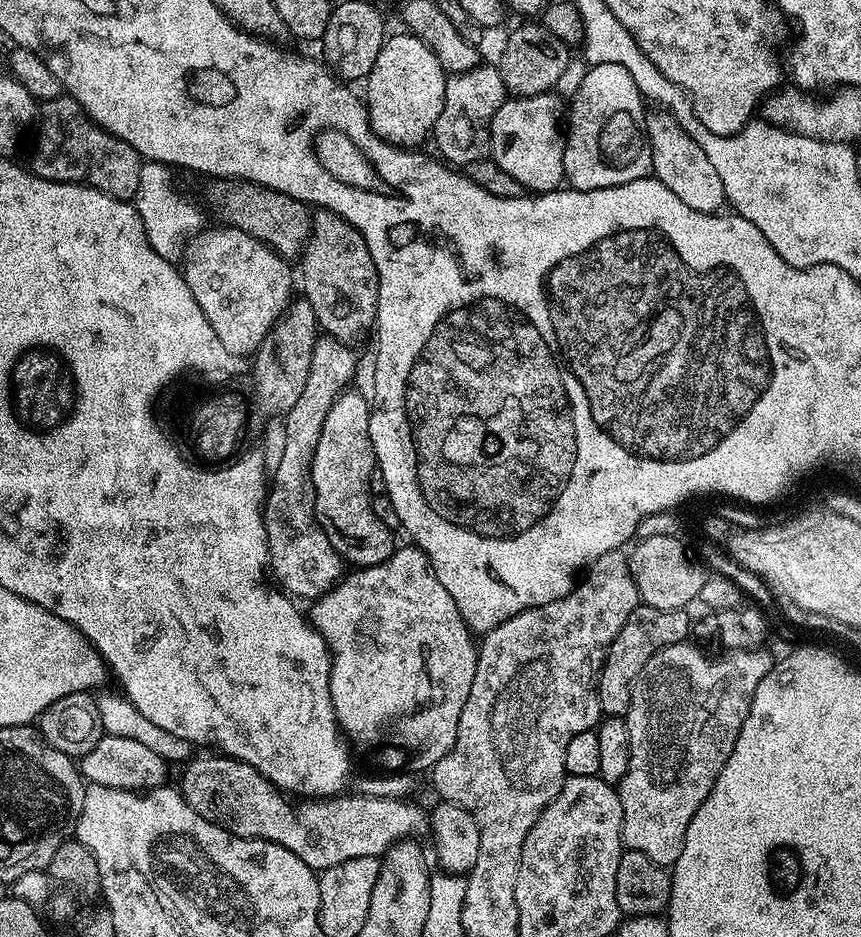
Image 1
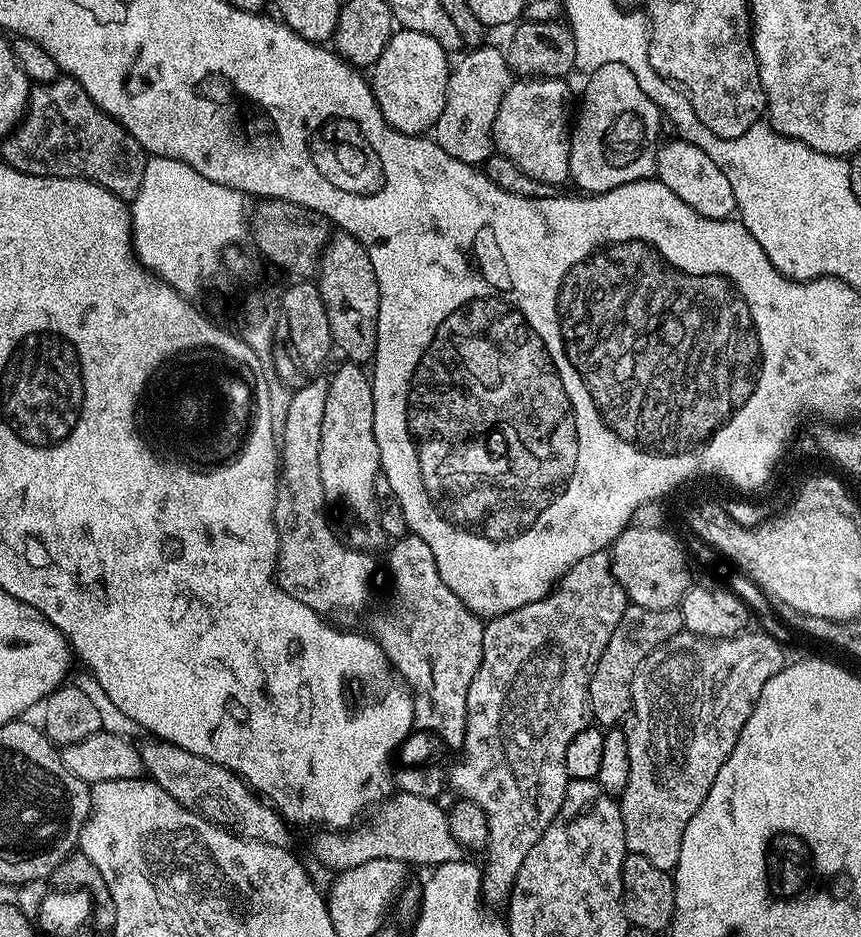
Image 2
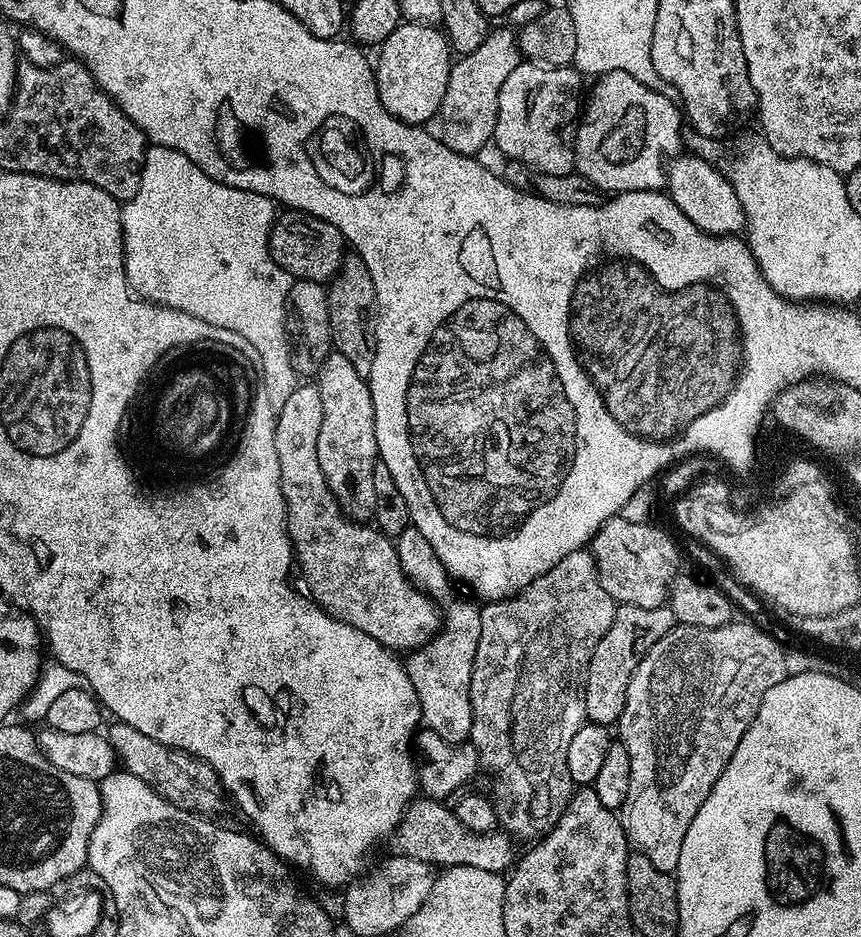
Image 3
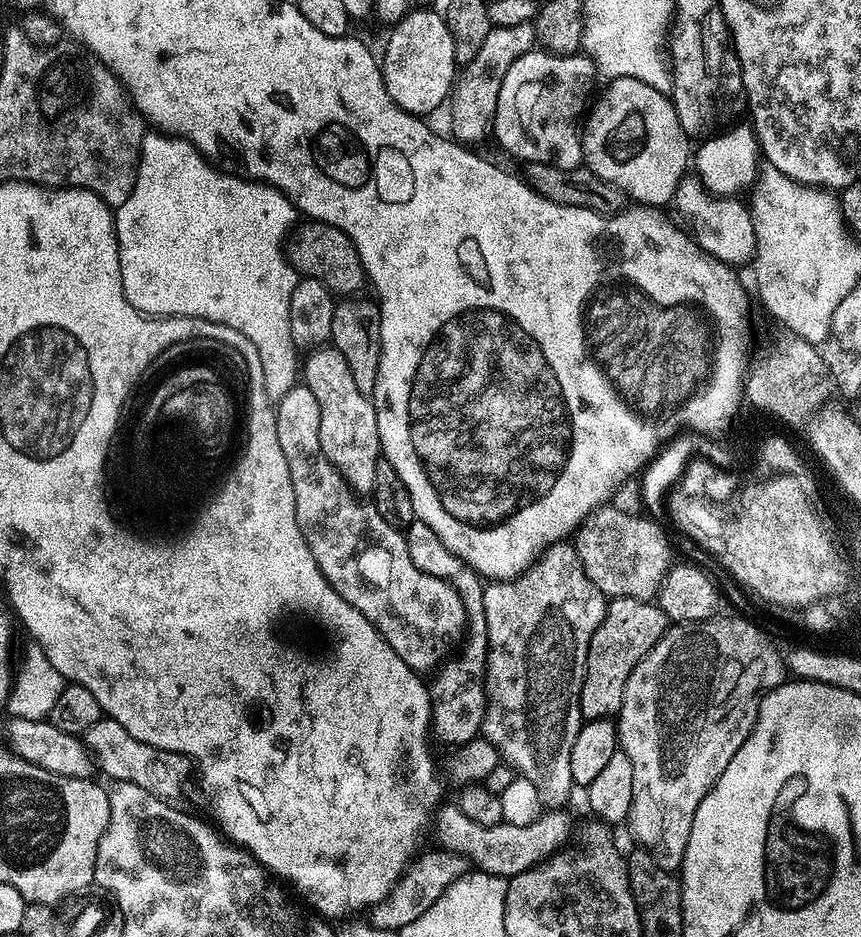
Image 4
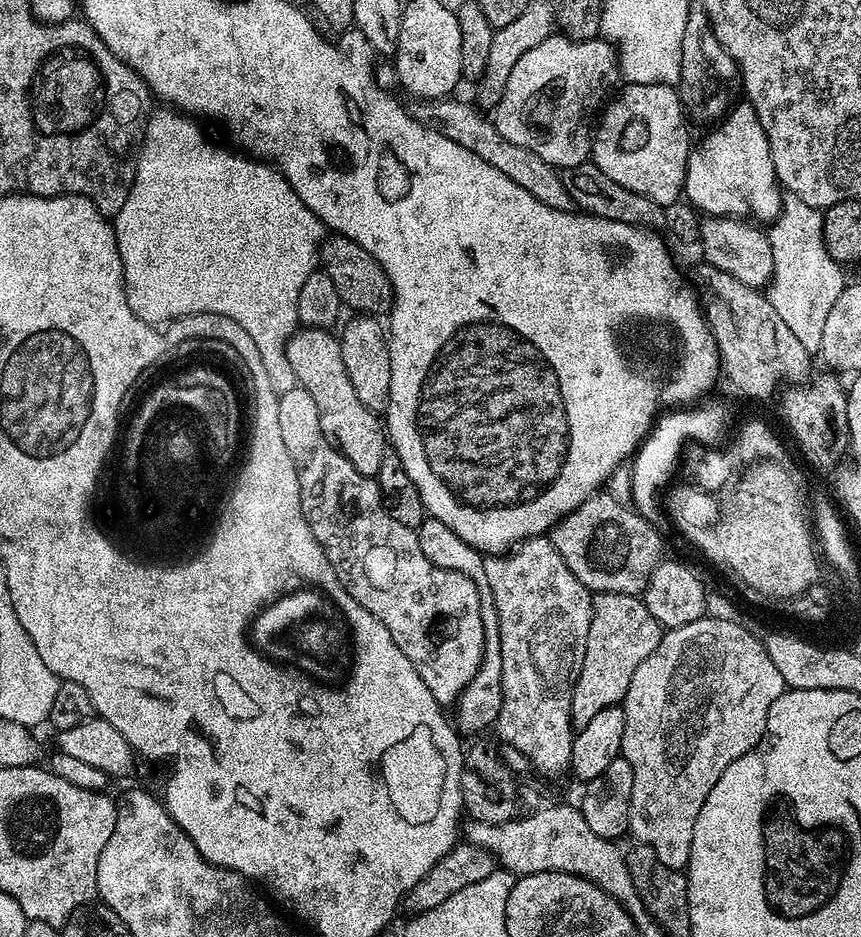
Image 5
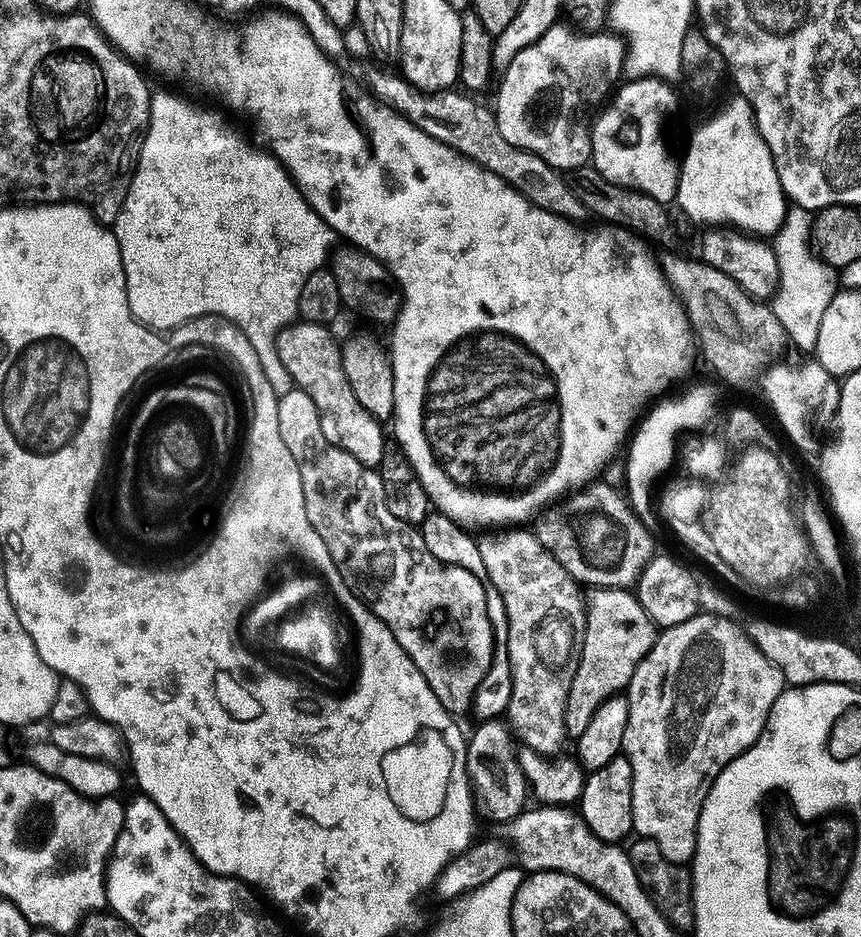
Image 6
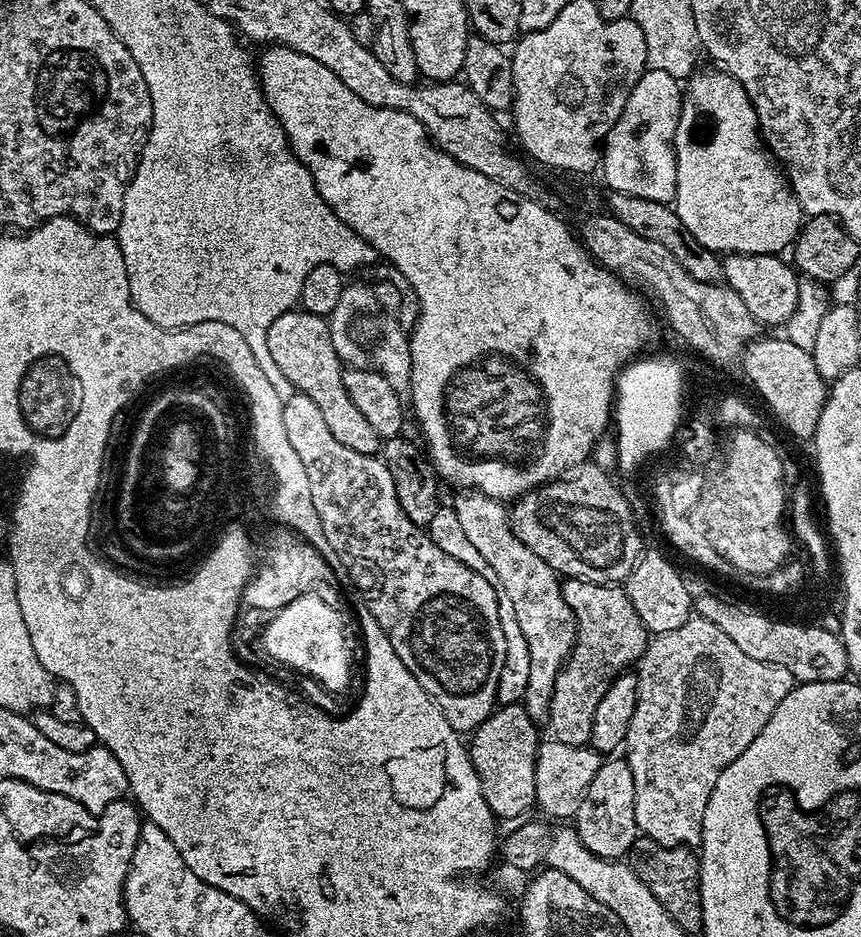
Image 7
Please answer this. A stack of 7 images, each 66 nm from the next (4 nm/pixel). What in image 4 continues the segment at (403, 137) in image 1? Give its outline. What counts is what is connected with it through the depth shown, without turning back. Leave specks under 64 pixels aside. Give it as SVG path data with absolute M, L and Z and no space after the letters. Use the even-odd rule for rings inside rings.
M428 8L409 10L405 16L391 25L388 36L388 45L384 48L382 71L384 85L388 91L388 99L399 111L409 112L411 116L427 117L427 112L432 112L440 103L449 99L458 75L458 65L454 54L454 38L448 29L447 19Z

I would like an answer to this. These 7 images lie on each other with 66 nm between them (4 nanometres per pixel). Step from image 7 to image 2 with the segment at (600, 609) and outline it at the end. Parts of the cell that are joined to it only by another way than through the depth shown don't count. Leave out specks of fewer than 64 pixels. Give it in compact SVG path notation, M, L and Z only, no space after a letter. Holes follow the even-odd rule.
M632 604L626 609L618 626L614 626L614 634L610 634L610 642L606 642L606 650L602 650L602 658L598 658L598 666L594 666L594 674L590 678L588 712L601 729L614 728L627 721L632 711L632 683L642 662L655 648L679 634L683 627L679 607L646 610Z

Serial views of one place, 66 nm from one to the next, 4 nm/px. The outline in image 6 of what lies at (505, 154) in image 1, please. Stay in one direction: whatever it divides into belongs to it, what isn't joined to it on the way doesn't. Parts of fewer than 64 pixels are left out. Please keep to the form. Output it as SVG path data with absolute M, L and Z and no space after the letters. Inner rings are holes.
M557 22L538 42L518 50L503 69L494 103L502 138L510 146L538 154L542 162L557 170L583 168L591 161L592 107L603 105L613 91L608 72L624 71L626 44L619 35L608 30L580 32L571 32L564 22Z

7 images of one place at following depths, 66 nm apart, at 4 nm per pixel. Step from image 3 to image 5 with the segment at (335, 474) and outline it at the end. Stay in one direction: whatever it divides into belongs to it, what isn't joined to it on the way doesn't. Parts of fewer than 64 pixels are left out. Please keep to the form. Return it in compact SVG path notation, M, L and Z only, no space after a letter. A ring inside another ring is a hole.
M305 328L292 333L284 353L290 362L292 377L297 385L314 398L320 415L322 434L337 448L363 476L376 477L378 466L386 451L386 432L378 421L377 413L366 410L358 399L358 393L346 375L346 365L342 363L339 339L326 328Z

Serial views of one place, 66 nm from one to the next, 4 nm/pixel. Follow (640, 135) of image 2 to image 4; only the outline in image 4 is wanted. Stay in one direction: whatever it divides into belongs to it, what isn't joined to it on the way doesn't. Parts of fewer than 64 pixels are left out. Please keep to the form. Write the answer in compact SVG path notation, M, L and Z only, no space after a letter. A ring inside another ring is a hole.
M638 78L609 79L607 84L608 89L600 97L595 97L596 105L594 100L582 124L584 164L598 174L602 182L618 186L618 190L622 190L629 201L640 206L663 209L675 201L678 186L689 171L690 138L682 130L678 114L665 93L654 90L654 86L646 86L646 82L638 82Z

